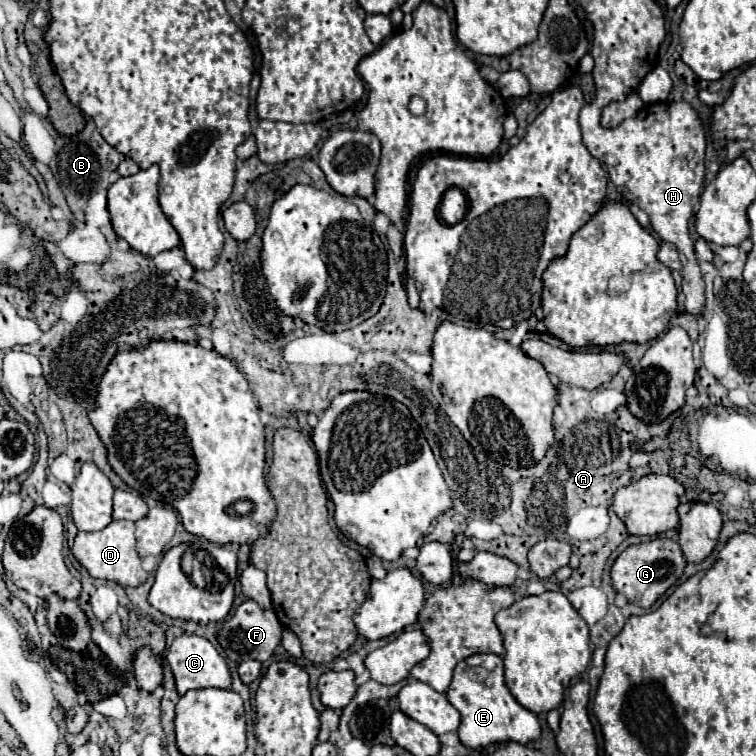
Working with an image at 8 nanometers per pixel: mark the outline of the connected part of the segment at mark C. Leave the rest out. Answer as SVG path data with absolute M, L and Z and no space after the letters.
M196 634L178 636L166 654L166 662L172 668L172 674L176 680L176 690L180 696L184 696L188 690L200 690L200 688L224 688L226 690L232 684L226 660L202 636L196 636Z

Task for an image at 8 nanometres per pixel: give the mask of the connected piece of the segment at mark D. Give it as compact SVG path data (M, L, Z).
M114 520L98 532L78 532L74 538L72 554L88 570L92 578L112 580L120 586L140 586L146 580L146 572L136 552L134 524L128 520Z

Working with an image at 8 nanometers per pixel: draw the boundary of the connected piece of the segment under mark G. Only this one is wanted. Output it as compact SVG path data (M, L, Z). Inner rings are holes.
M654 538L650 542L626 548L616 558L616 562L612 564L610 578L612 578L612 586L618 594L626 596L628 602L648 610L682 576L684 566L686 566L684 554L682 554L680 546L674 540Z

